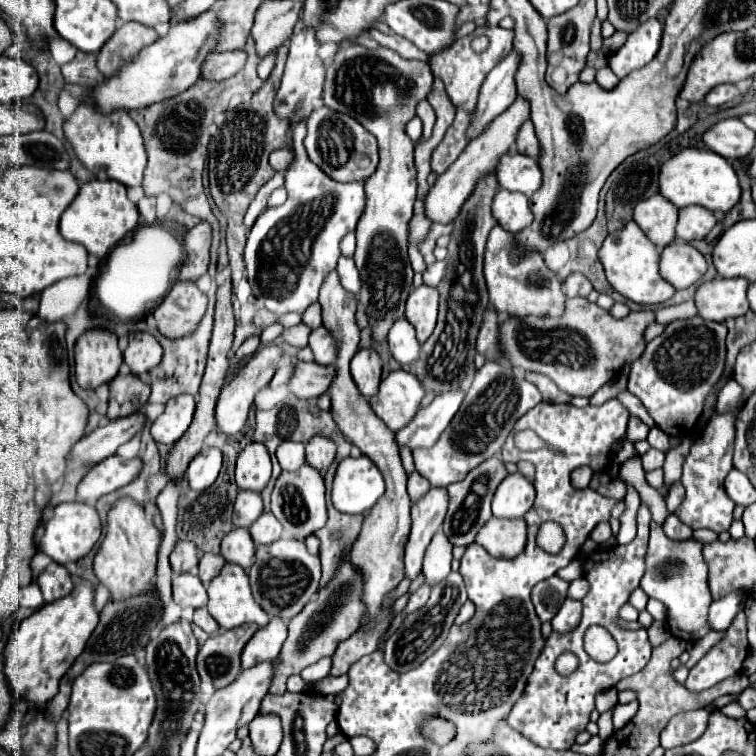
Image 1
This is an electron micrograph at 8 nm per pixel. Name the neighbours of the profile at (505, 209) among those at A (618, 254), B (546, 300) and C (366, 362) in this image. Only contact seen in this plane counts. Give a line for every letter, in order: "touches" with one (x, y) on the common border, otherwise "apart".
A: apart
B: touches (504, 229)
C: apart

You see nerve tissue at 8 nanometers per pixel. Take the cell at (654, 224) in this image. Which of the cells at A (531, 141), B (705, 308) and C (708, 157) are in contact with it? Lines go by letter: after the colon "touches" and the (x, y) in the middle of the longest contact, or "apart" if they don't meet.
A: apart
B: apart
C: touches (668, 200)

